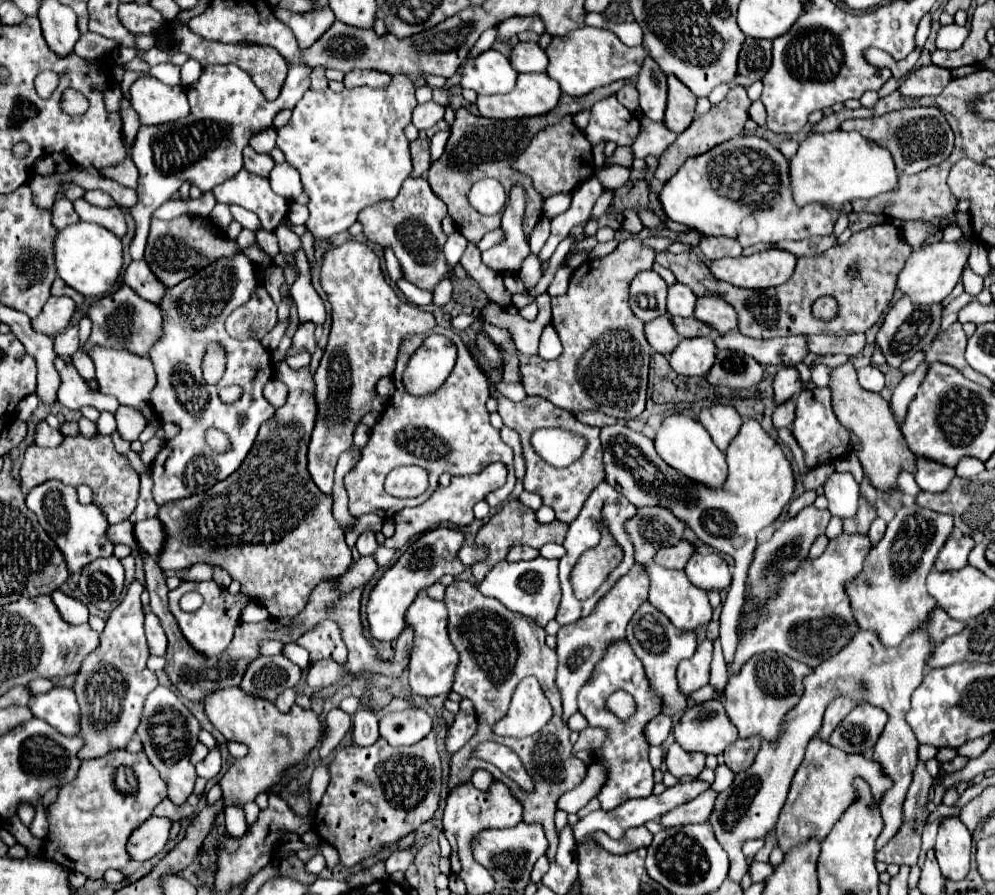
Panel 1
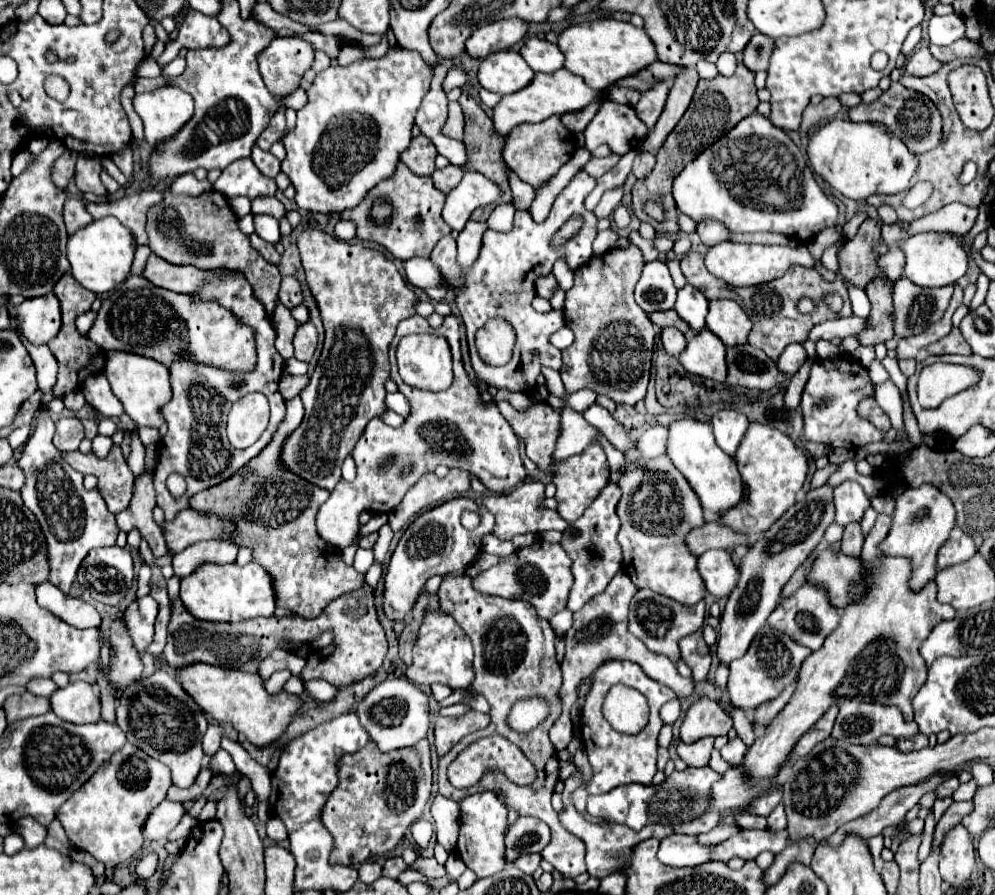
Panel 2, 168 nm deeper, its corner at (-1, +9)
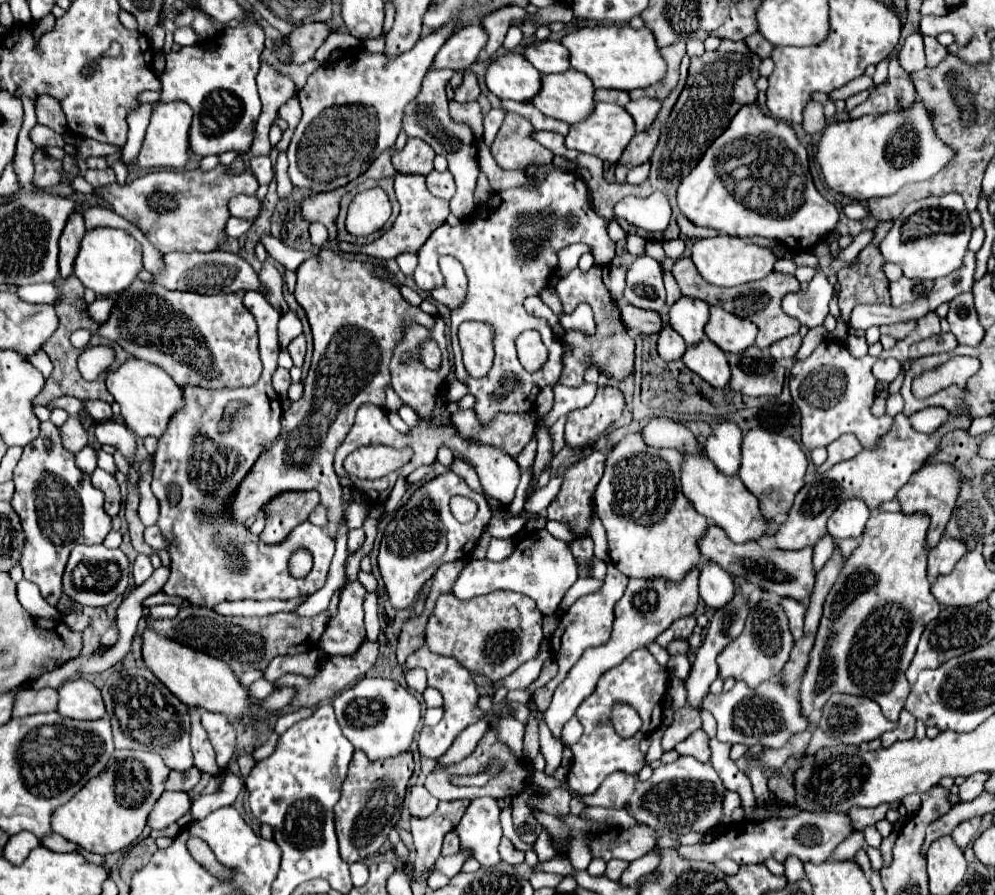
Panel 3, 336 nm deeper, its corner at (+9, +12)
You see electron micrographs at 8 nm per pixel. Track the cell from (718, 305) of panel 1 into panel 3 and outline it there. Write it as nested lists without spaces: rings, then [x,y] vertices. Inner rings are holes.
[[[711,307],[711,319],[705,333],[725,353],[741,353],[755,343],[757,327],[755,323],[739,319],[721,307]]]

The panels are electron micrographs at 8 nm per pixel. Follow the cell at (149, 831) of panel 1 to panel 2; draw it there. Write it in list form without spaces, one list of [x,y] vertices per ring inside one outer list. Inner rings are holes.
[[[163,800],[159,806],[153,808],[149,814],[145,826],[143,826],[143,836],[147,840],[161,840],[167,838],[167,834],[179,824],[181,816],[185,814],[181,802],[169,802]]]

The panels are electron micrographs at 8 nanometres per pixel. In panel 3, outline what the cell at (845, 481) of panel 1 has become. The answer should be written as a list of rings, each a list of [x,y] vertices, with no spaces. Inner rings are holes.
[[[845,499],[827,521],[829,535],[837,541],[847,539],[847,537],[861,537],[869,515],[871,515],[871,511],[867,509],[867,505],[863,501]]]

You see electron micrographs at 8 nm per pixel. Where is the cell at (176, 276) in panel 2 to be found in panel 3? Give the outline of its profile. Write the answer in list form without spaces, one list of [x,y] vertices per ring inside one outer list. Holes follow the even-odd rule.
[[[207,251],[207,253],[167,253],[165,255],[165,271],[163,275],[155,275],[155,283],[163,285],[165,289],[179,289],[179,291],[195,291],[203,295],[215,295],[215,293],[231,293],[239,289],[253,289],[257,291],[259,277],[253,271],[253,267],[241,257],[231,251]]]

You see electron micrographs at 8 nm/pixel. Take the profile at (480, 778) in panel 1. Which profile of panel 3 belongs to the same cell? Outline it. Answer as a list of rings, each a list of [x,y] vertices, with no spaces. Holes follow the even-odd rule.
[[[503,837],[499,844],[499,853],[503,861],[507,861],[509,865],[519,865],[525,861],[525,853],[519,851],[507,837]]]

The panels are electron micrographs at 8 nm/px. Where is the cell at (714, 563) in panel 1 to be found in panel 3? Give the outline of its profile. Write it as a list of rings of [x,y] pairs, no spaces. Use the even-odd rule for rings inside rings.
[[[703,561],[699,577],[699,593],[709,607],[713,609],[725,607],[731,595],[735,595],[733,577],[727,571],[723,571],[717,563]]]

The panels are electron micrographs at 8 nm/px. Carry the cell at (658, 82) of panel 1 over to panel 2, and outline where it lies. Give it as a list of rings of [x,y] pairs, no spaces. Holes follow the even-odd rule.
[[[655,82],[647,92],[643,92],[641,100],[635,106],[637,116],[647,124],[649,130],[655,126],[659,114],[663,112],[669,88],[671,88],[671,82]]]

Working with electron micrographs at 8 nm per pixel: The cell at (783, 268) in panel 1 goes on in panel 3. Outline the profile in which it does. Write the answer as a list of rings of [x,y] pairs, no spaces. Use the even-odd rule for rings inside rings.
[[[729,235],[697,239],[693,243],[691,251],[693,251],[691,259],[693,259],[699,275],[707,283],[713,283],[717,287],[735,287],[741,283],[763,279],[765,275],[769,275],[773,271],[773,263],[777,261],[777,257],[769,249],[749,243],[749,241],[743,241],[739,237],[729,237]]]

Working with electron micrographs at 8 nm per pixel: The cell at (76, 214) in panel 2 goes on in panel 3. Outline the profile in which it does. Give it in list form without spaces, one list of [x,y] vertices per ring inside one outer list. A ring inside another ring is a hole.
[[[73,213],[59,239],[59,275],[65,279],[73,273],[73,261],[79,253],[79,239],[85,235],[83,213]]]

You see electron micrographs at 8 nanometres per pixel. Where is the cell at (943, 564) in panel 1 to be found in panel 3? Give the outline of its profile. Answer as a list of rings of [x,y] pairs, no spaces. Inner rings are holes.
[[[941,537],[941,541],[929,553],[929,565],[927,565],[929,579],[935,581],[939,575],[951,573],[955,563],[965,555],[965,551],[967,551],[965,545],[959,543],[957,539]]]

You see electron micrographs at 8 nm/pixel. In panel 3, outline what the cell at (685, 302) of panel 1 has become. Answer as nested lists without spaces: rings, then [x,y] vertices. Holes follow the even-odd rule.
[[[681,297],[669,311],[671,317],[671,327],[685,339],[687,345],[695,345],[705,339],[705,325],[709,319],[709,305],[691,299],[691,297]]]

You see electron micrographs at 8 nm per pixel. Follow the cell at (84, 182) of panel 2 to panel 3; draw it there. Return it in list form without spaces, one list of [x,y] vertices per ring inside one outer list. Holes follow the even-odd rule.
[[[219,165],[211,171],[201,171],[201,169],[193,169],[193,171],[157,171],[157,173],[149,173],[145,177],[135,179],[129,185],[107,185],[107,187],[99,187],[95,191],[97,197],[103,197],[107,203],[111,203],[111,207],[115,209],[117,215],[121,215],[123,219],[131,221],[133,225],[137,225],[145,237],[161,251],[161,253],[171,253],[171,251],[215,251],[219,241],[225,239],[223,235],[223,227],[229,219],[229,211],[227,211],[227,203],[233,195],[251,195],[255,197],[259,183],[255,179],[255,175],[251,171],[245,171],[243,175],[227,175],[227,165]]]

